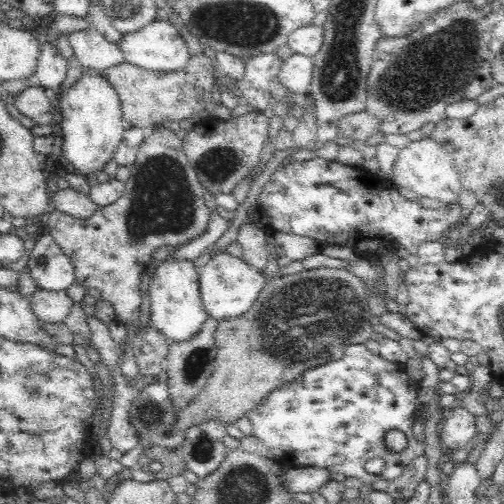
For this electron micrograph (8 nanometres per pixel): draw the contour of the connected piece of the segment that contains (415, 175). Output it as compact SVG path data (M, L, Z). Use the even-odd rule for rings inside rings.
M431 137L408 141L393 166L392 186L407 188L413 197L436 198L444 204L457 203L463 186L450 153Z

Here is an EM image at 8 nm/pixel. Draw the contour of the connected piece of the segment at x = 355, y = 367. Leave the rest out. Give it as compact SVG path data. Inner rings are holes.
M364 343L354 344L344 349L342 358L318 364L310 370L304 370L292 382L280 384L245 416L252 425L252 435L284 465L319 466L330 472L341 472L347 477L358 478L364 485L371 486L379 479L391 481L398 478L413 458L425 454L425 445L418 442L412 428L413 418L423 407L419 400L419 384L404 372L403 363L384 360L379 353L369 351ZM392 428L401 430L408 437L408 446L404 452L396 454L384 447L382 436ZM370 458L382 458L385 461L384 470L380 474L370 474L364 470L364 464Z

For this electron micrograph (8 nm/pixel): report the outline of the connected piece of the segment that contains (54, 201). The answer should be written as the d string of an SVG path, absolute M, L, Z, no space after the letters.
M70 187L60 189L51 194L51 209L65 212L79 219L87 219L94 216L99 206L84 193L80 193Z

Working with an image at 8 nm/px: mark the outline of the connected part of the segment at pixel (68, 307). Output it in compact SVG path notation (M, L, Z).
M38 289L29 297L31 310L42 323L60 323L74 308L68 290L48 291Z

